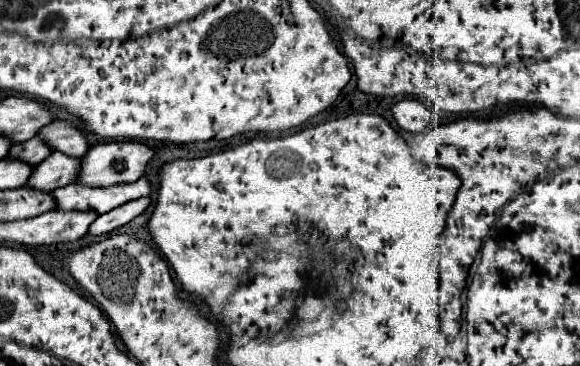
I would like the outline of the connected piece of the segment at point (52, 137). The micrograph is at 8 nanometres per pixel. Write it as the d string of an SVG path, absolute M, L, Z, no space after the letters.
M56 120L56 122L48 124L46 128L42 128L38 136L46 144L50 144L52 150L60 150L68 156L82 158L82 154L86 154L86 150L90 150L86 132L80 130L76 124L72 124L70 120Z

